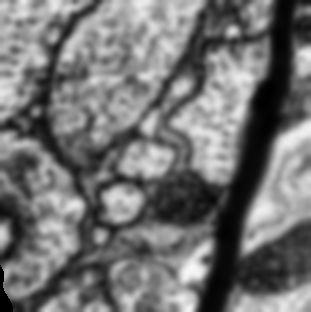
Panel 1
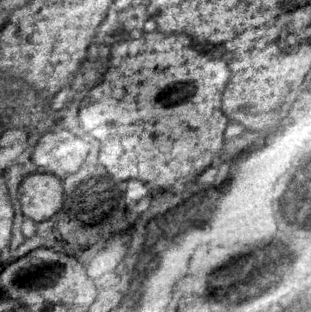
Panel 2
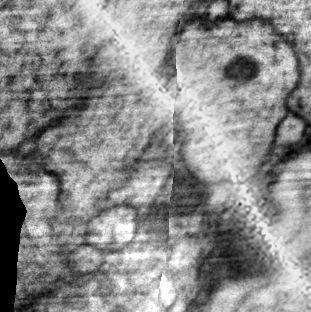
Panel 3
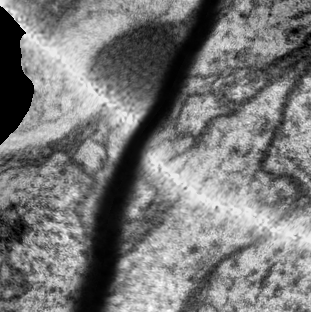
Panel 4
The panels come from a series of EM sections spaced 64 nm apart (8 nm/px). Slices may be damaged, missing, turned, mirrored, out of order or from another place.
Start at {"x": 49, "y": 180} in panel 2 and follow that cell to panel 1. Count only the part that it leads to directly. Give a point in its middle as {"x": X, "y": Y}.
{"x": 121, "y": 203}

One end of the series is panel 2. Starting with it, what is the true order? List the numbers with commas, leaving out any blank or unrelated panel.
2, 1, 3, 4

